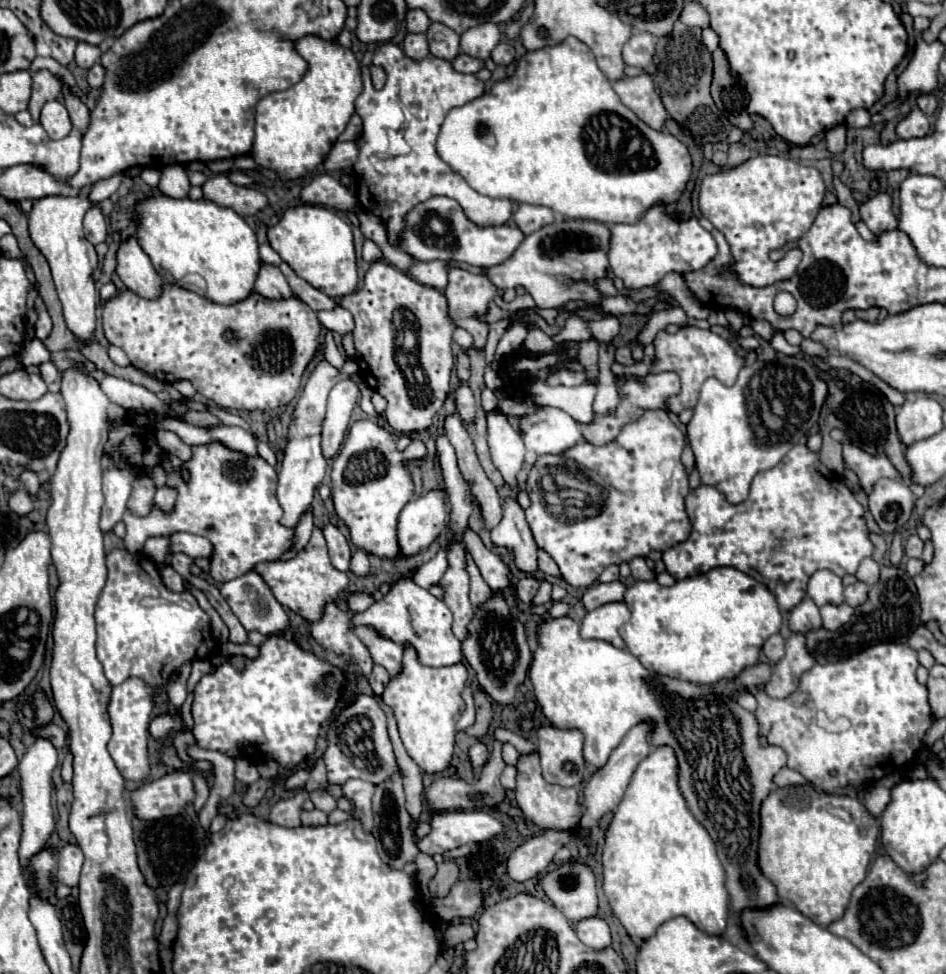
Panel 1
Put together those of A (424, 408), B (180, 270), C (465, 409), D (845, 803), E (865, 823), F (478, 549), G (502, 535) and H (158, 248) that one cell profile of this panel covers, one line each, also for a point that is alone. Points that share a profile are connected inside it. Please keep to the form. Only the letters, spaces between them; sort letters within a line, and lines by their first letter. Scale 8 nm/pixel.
A
B H
C
D E
F
G

